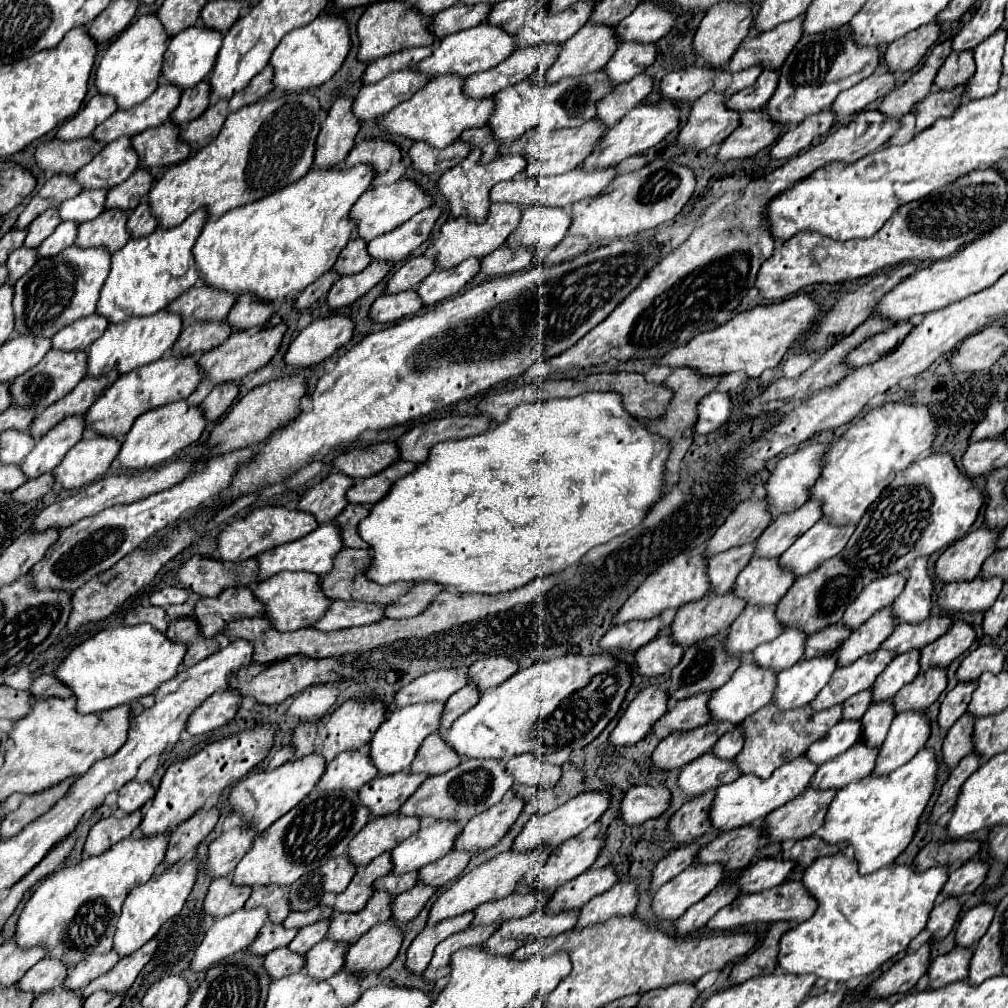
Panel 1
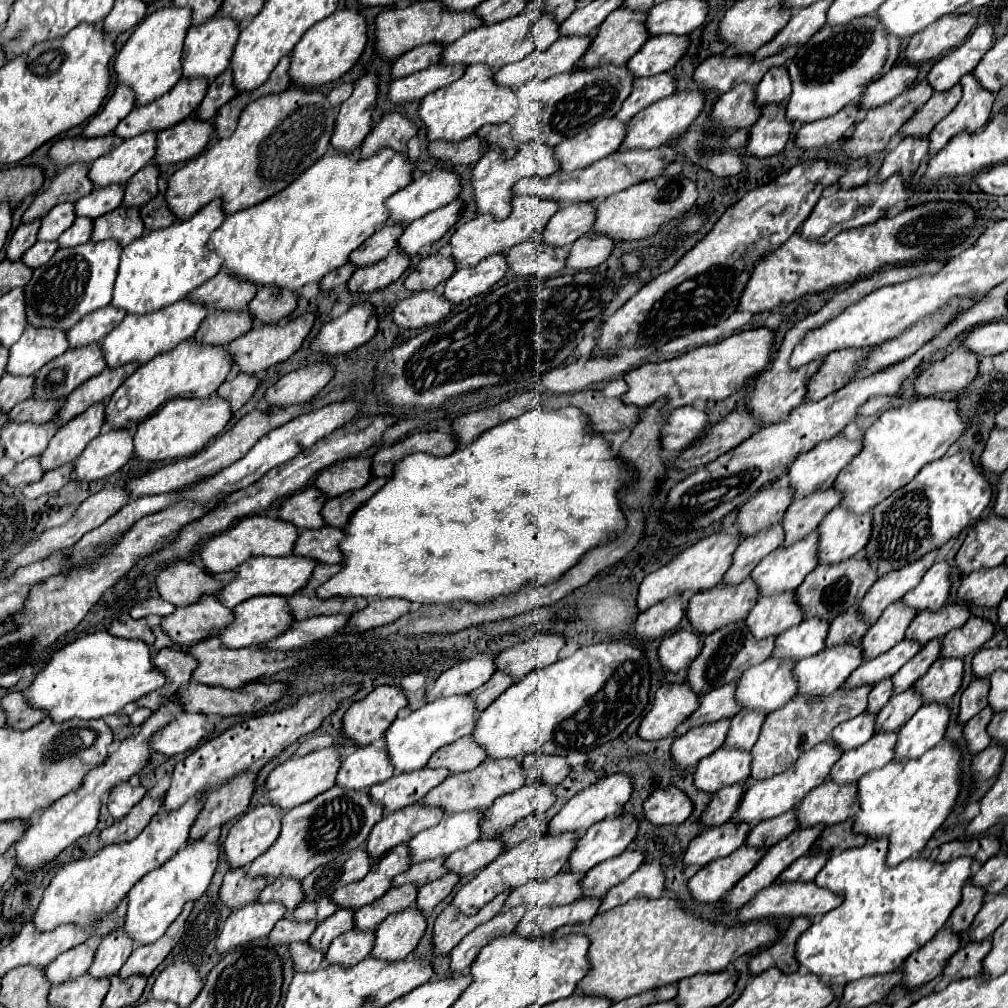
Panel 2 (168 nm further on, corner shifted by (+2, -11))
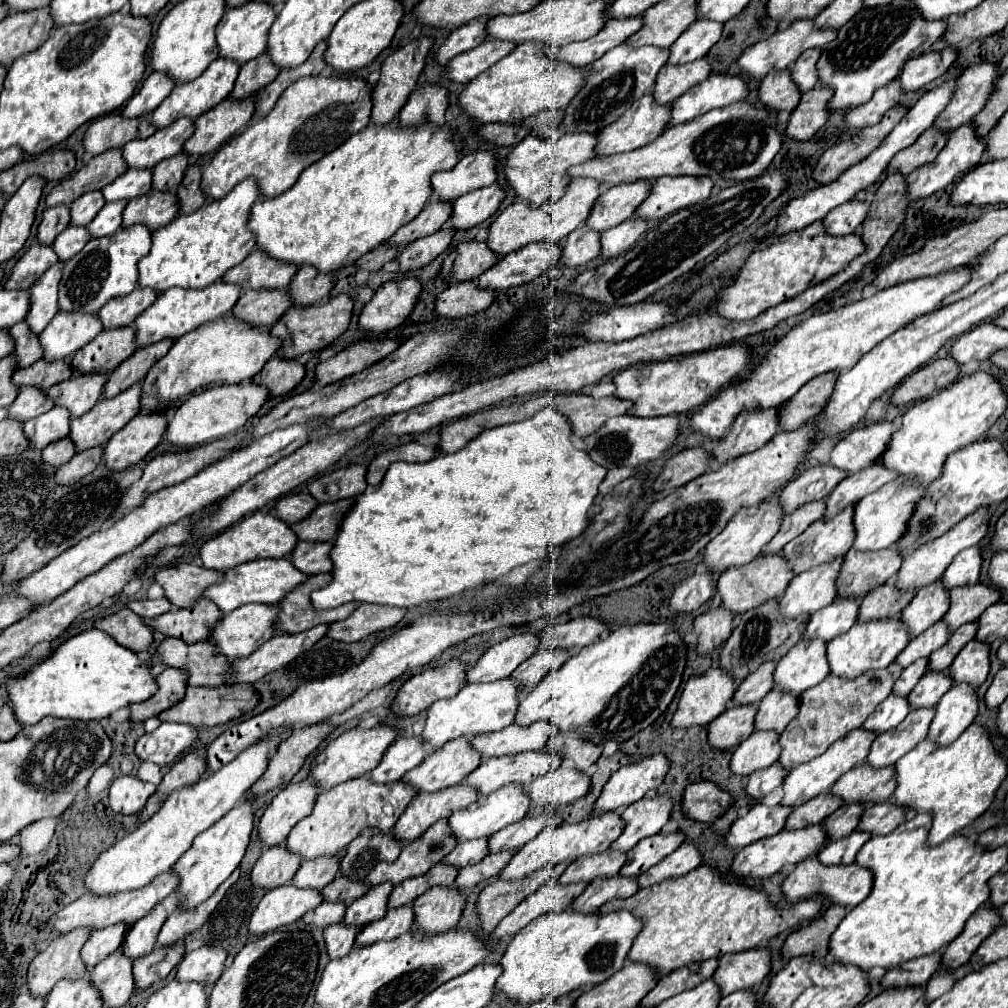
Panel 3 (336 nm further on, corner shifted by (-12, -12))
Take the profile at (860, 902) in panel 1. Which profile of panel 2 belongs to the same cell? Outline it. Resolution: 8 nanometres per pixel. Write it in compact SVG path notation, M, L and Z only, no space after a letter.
M870 840L864 848L852 848L828 858L816 876L816 886L842 896L842 904L800 934L796 962L800 970L824 980L846 978L854 982L868 976L896 972L902 962L922 948L948 920L960 902L960 890L970 878L974 860L958 858L936 864L926 858L910 858L896 868L884 864L884 840Z

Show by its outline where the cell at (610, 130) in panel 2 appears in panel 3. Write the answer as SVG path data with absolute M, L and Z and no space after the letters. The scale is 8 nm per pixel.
M650 93L642 95L632 107L602 133L598 133L598 155L634 151L652 143L670 123L670 105L658 105Z

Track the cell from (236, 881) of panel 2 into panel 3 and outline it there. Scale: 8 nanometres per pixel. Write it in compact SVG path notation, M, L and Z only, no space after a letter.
M284 845L268 847L252 869L252 881L256 887L278 887L294 877L294 873L300 869L300 863L302 857L298 853L290 853Z

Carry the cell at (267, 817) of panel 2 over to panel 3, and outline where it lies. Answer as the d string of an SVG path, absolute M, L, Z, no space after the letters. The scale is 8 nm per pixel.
M314 779L300 783L288 783L266 807L260 819L260 839L266 847L274 847L286 841L292 827L312 813L320 789Z

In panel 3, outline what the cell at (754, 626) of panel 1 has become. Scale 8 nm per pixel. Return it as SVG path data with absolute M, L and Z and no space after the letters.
M836 557L826 565L818 565L796 575L784 597L780 599L780 609L784 617L798 617L802 613L812 615L814 611L830 605L836 599L836 579L844 557Z

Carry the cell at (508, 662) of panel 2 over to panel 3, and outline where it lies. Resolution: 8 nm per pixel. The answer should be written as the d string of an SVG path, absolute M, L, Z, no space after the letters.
M576 617L576 619L568 621L568 623L564 623L564 625L556 625L556 627L548 629L548 631L544 631L542 633L542 645L540 645L540 649L542 647L544 649L546 647L568 647L570 651L580 651L582 647L594 643L608 627L610 627L608 623L604 623L600 619L594 619L594 617Z

